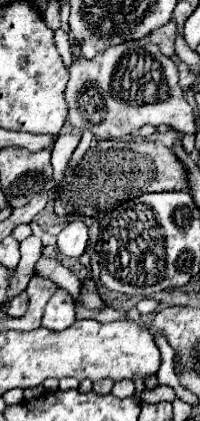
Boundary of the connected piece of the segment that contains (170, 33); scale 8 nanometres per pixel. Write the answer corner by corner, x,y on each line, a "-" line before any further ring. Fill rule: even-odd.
170,20
168,24
156,28
156,32
148,34
148,40
154,42
164,56
174,56
174,38
176,38
176,22

